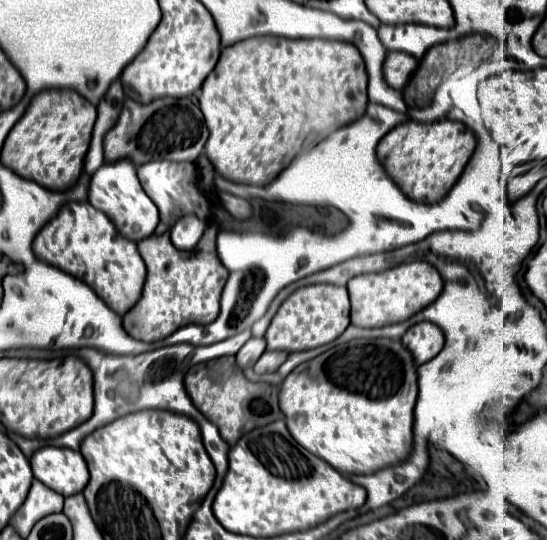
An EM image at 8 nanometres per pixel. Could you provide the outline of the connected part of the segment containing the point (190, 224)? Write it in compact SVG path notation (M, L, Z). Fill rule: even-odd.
M187 214L171 228L171 242L179 250L193 250L201 240L203 232L205 232L205 222L193 214Z

